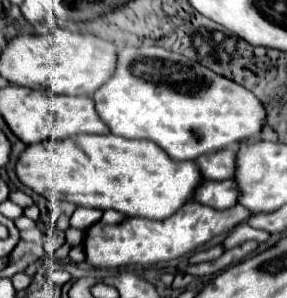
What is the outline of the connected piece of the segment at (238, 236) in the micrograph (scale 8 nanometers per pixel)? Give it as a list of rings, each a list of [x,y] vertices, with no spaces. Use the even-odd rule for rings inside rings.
[[[240,224],[240,226],[236,226],[236,228],[226,236],[226,240],[222,242],[222,246],[224,246],[224,250],[230,250],[230,248],[234,248],[234,246],[246,242],[246,240],[256,240],[256,242],[262,244],[262,242],[270,240],[270,234],[268,234],[268,232],[262,232],[262,230],[254,230],[254,228],[248,226],[248,224]]]

